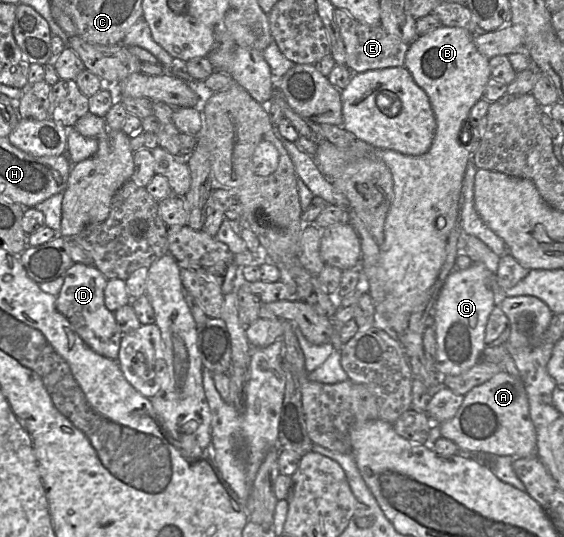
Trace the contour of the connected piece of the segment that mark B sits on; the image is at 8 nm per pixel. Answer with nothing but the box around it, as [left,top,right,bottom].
[376,27,491,335]

